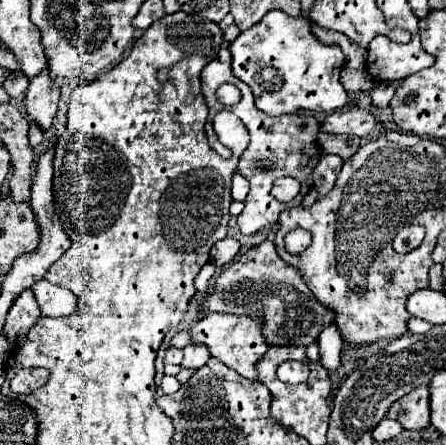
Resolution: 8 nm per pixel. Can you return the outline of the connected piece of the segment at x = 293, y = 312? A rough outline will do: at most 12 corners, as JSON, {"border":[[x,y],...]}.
{"border":[[265,239],[213,281],[203,313],[263,317],[269,345],[333,321]]}

